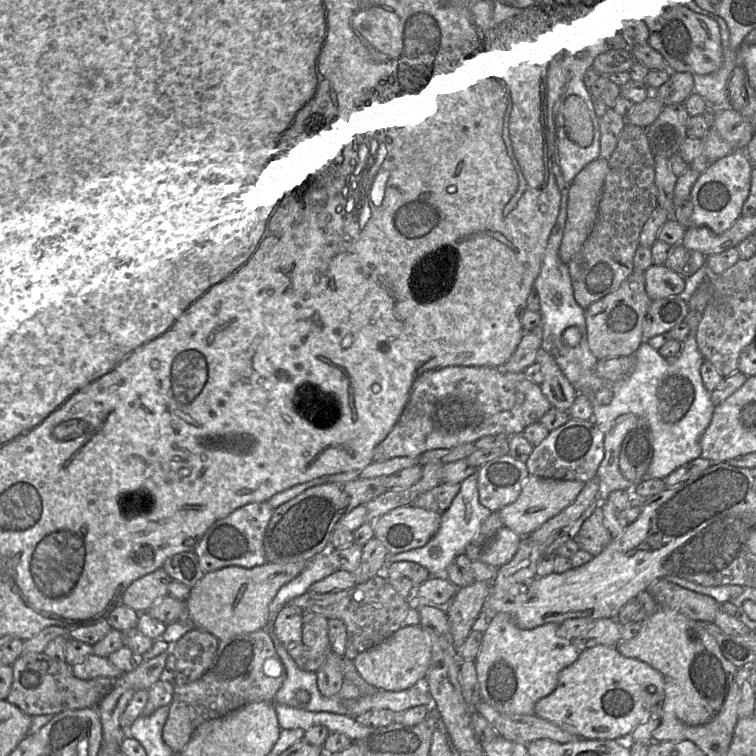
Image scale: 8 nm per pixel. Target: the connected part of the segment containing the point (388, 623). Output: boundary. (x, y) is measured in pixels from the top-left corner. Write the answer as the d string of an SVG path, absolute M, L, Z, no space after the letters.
M381 573L347 590L323 594L307 591L286 605L310 610L326 619L341 620L347 632L344 658L353 661L358 654L381 643L404 625L404 619L411 607L411 601L401 597L388 582L387 575Z

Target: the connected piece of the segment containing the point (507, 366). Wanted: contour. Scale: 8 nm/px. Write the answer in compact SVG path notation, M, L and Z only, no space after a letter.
M542 327L525 332L509 360L500 368L508 373L522 373L536 362L536 355L542 344Z

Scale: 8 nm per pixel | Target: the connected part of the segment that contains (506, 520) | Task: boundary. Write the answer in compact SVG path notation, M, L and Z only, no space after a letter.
M529 475L522 484L518 498L498 511L503 526L521 536L529 536L544 522L570 505L584 485L585 483L579 480L557 480Z

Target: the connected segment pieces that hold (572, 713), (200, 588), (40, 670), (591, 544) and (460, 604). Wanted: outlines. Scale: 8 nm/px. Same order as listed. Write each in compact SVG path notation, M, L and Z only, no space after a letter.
M597 645L580 652L575 662L559 672L556 688L536 702L534 715L583 739L615 740L626 745L636 725L647 719L652 709L661 706L664 694L664 679L659 671L643 661L623 656L615 646Z
M307 561L265 563L252 568L229 566L206 573L190 590L186 601L188 620L193 629L214 635L219 641L267 629L271 623L269 605L279 589L297 577Z
M26 653L12 664L13 682L6 700L30 716L56 715L67 710L98 707L116 687L118 679L97 677L82 680L73 675L72 666L41 653Z
M598 506L587 518L573 540L579 549L589 552L592 556L600 554L611 542L612 537L603 521L603 510Z
M476 580L458 588L445 607L453 643L459 650L481 614L483 603L490 594L490 583Z

